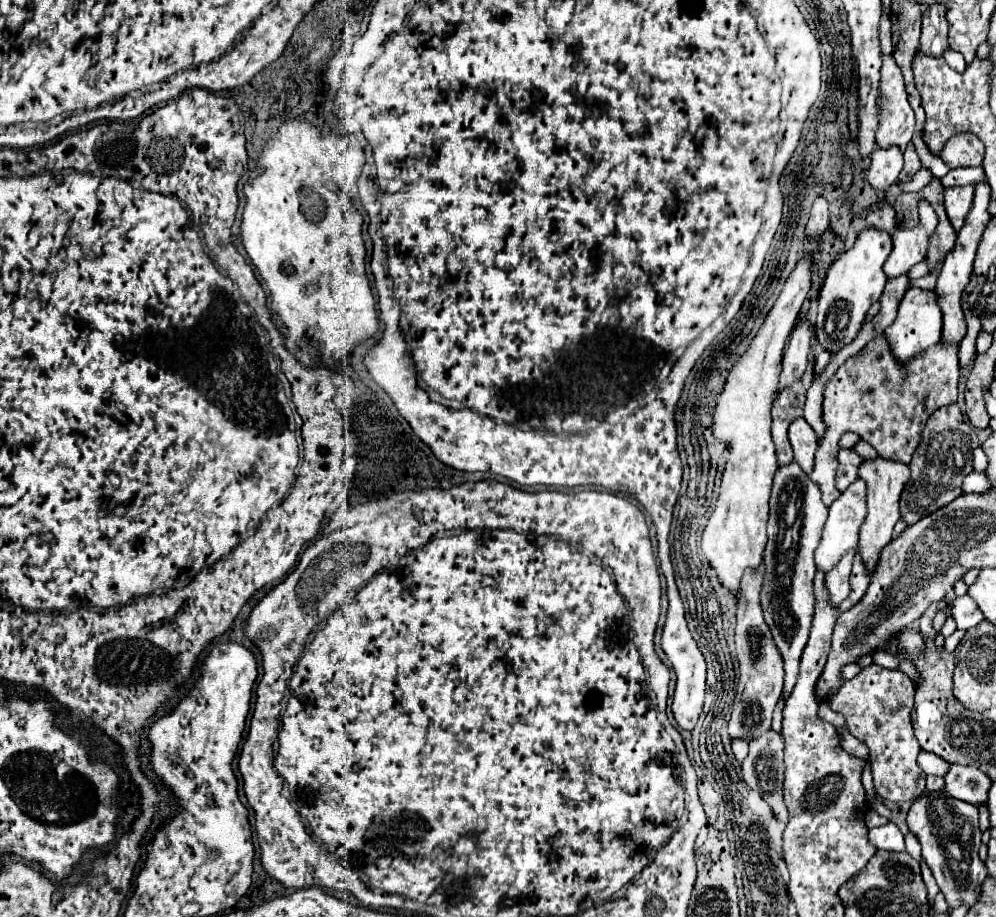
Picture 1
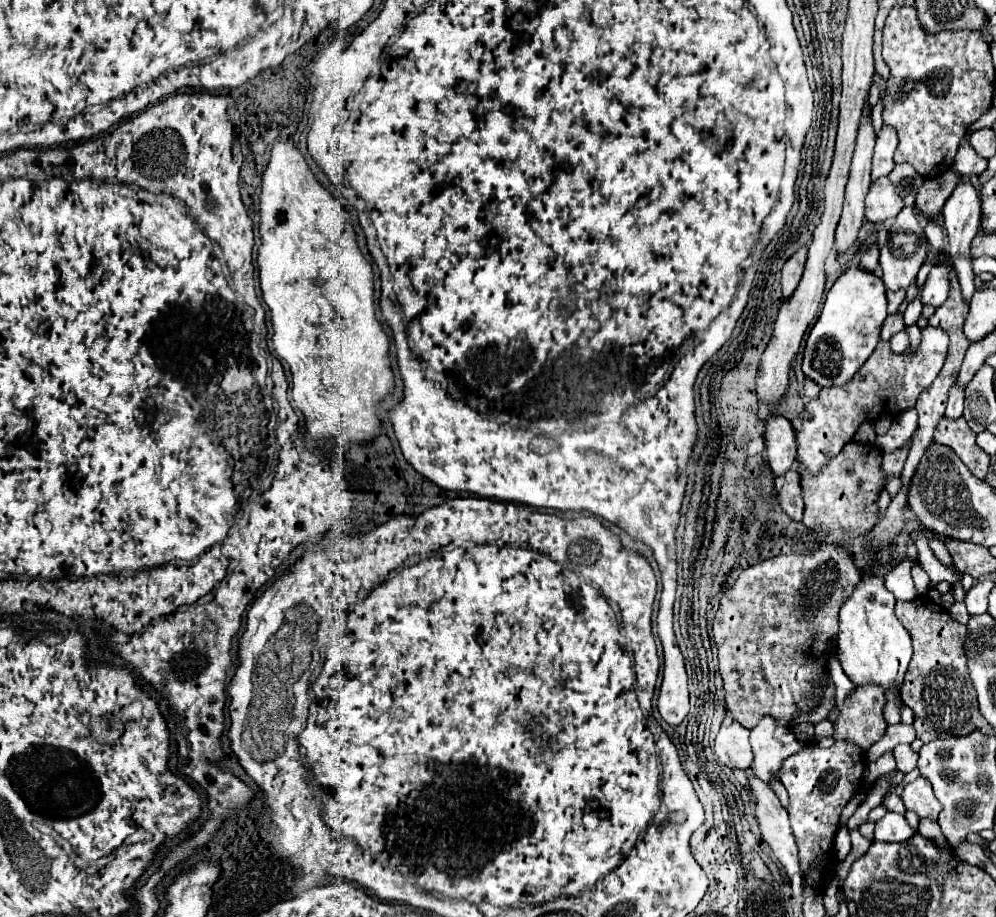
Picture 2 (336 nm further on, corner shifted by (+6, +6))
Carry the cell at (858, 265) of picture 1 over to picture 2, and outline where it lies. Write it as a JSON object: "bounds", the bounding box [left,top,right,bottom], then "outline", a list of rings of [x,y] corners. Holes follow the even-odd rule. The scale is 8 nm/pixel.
{"bounds":[802,268,888,386],"outline":[[[850,268],[834,282],[828,290],[822,314],[810,330],[804,350],[802,372],[810,380],[818,386],[838,386],[852,380],[854,372],[858,372],[858,368],[868,360],[880,340],[880,328],[888,316],[884,292],[884,282],[862,268]]]}

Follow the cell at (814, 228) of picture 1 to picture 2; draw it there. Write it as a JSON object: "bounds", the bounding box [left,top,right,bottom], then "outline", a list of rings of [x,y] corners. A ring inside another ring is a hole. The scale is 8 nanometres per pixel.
{"bounds":[782,248,806,300],"outline":[[[800,248],[782,268],[782,296],[788,300],[794,294],[794,288],[798,286],[806,262],[806,248]]]}

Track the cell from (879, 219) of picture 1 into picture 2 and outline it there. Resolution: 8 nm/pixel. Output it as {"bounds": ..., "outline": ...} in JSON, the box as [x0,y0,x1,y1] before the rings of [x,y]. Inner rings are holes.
{"bounds":[862,246,878,272],"outline":[[[870,246],[862,256],[862,268],[868,272],[878,270],[878,246]]]}

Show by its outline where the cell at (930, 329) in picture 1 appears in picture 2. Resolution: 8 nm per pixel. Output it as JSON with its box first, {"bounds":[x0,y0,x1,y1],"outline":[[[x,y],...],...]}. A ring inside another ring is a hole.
{"bounds":[922,262,950,306],"outline":[[[938,262],[930,274],[928,280],[922,288],[922,302],[924,304],[932,304],[932,306],[940,306],[950,292],[950,264],[946,262]]]}

